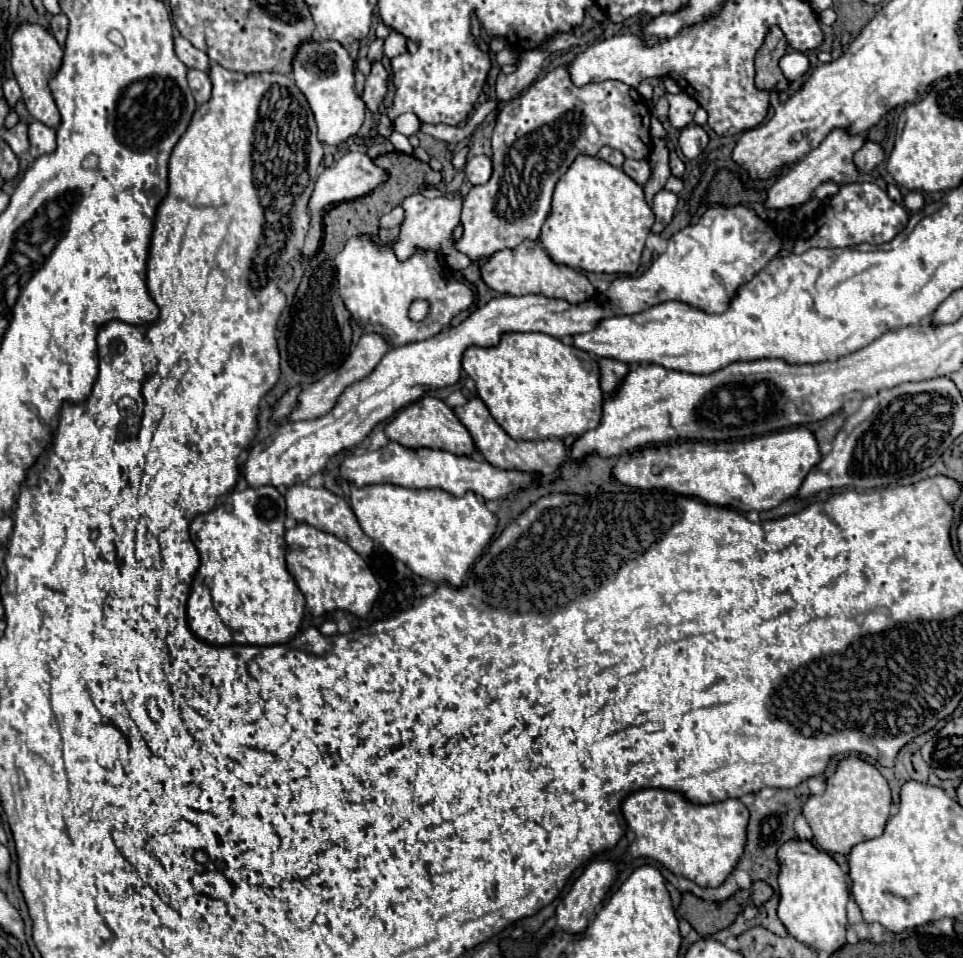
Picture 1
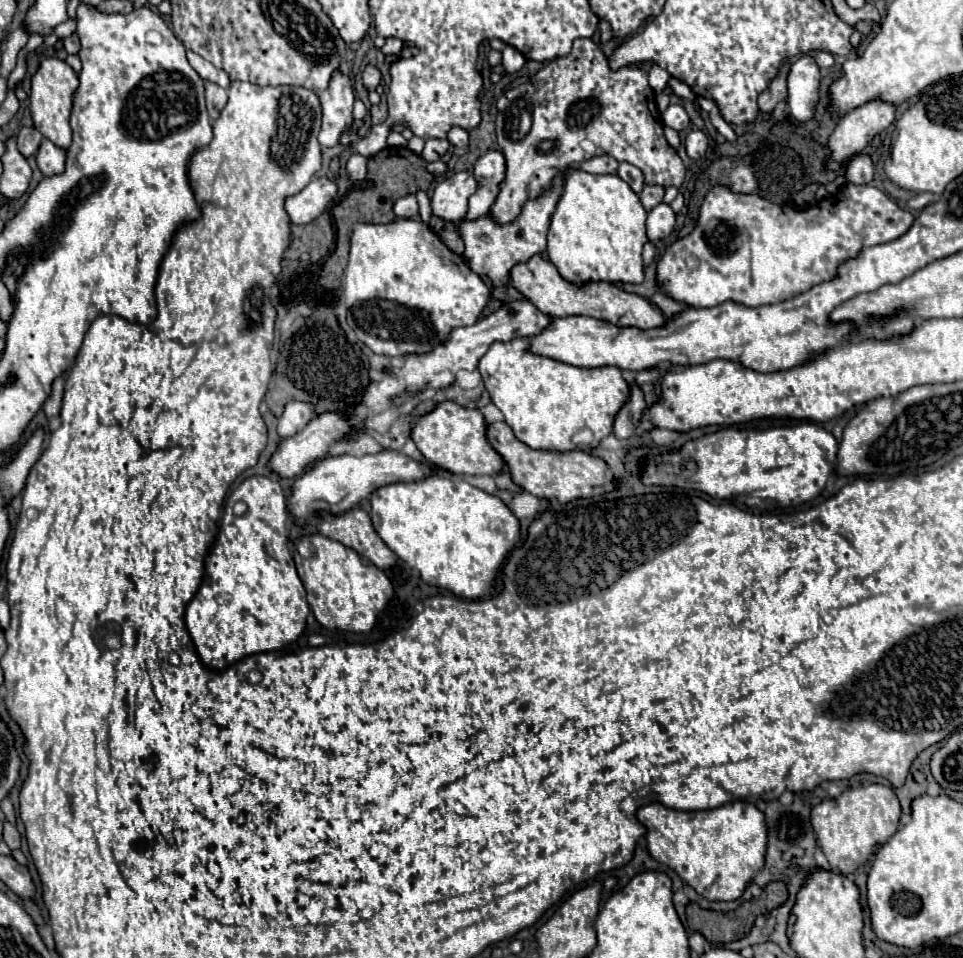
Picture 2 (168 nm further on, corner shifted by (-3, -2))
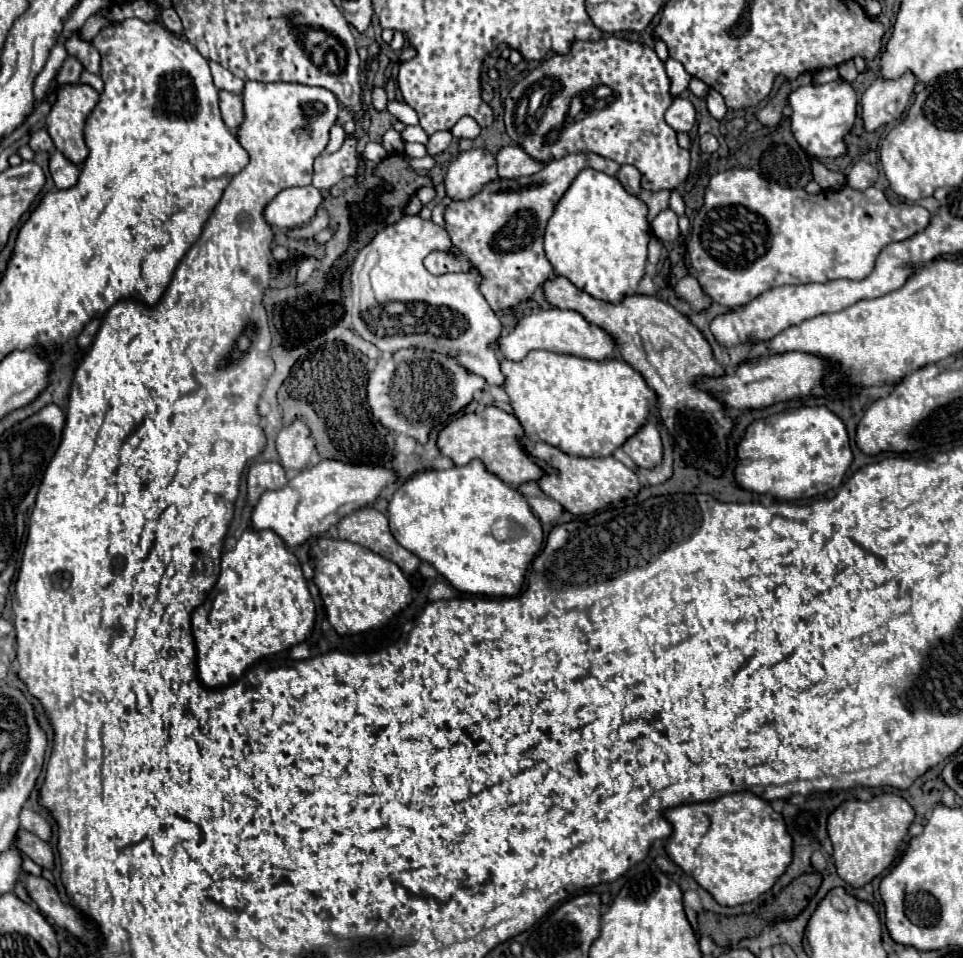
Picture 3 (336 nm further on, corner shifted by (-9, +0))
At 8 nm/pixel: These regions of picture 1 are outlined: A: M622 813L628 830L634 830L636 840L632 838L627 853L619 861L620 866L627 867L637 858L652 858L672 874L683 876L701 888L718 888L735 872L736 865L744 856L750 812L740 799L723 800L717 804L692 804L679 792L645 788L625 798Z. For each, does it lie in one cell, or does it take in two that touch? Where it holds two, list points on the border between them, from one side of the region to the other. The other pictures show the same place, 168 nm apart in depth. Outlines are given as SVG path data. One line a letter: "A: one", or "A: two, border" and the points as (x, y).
A: one

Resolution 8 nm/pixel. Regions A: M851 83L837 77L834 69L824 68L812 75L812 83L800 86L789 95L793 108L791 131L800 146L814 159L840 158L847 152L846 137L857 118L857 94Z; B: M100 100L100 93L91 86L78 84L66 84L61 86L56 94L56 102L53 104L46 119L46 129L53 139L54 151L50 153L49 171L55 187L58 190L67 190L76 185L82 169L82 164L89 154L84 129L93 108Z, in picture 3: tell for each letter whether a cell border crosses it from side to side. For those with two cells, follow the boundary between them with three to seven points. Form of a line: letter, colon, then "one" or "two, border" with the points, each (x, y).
A: two, border (837, 78), (818, 85), (814, 85), (812, 82)
B: two, border (55, 150), (60, 151), (68, 159), (80, 166)

